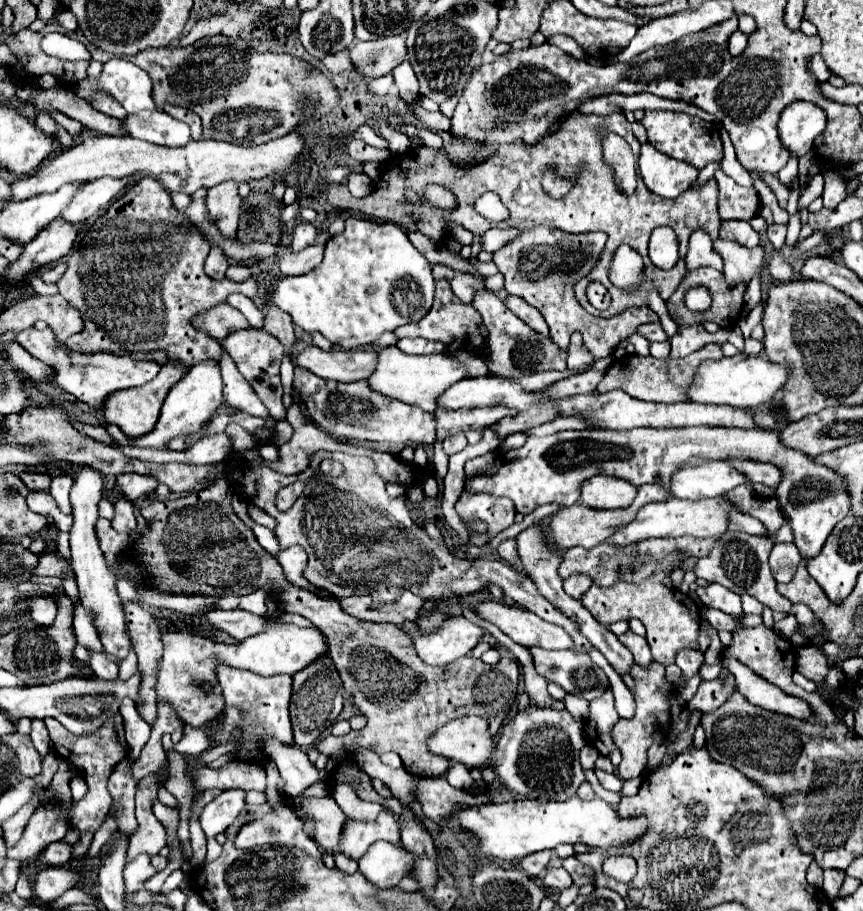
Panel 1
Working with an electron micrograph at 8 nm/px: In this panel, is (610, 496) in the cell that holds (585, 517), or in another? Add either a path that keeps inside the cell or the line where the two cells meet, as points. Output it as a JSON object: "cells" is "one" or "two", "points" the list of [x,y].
{"cells":"two","points":[[579,501],[582,504],[588,505],[590,508],[595,509],[629,508],[632,505],[634,498],[636,497],[637,487]]}

